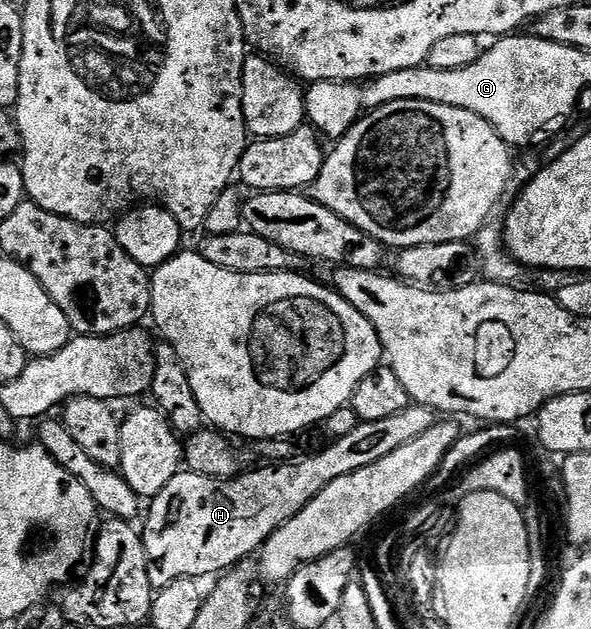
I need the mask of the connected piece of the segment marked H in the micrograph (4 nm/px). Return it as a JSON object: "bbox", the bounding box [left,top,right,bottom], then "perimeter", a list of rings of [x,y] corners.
{"bbox":[141,403,437,590],"perimeter":[[[411,403],[399,414],[389,415],[376,421],[364,421],[349,435],[336,437],[324,453],[315,453],[304,461],[279,463],[269,469],[267,467],[246,475],[234,478],[216,478],[203,476],[200,473],[181,471],[165,485],[155,498],[150,500],[149,513],[145,525],[141,527],[143,546],[146,551],[146,567],[149,570],[149,581],[152,588],[161,590],[179,578],[193,577],[204,579],[207,575],[220,574],[238,566],[245,557],[258,552],[264,542],[279,530],[289,519],[293,519],[306,505],[333,479],[341,479],[341,475],[349,475],[353,471],[361,471],[361,467],[369,467],[369,463],[377,463],[377,459],[385,459],[389,451],[397,451],[405,443],[417,439],[417,435],[425,435],[429,427],[437,422],[435,410]]]}

